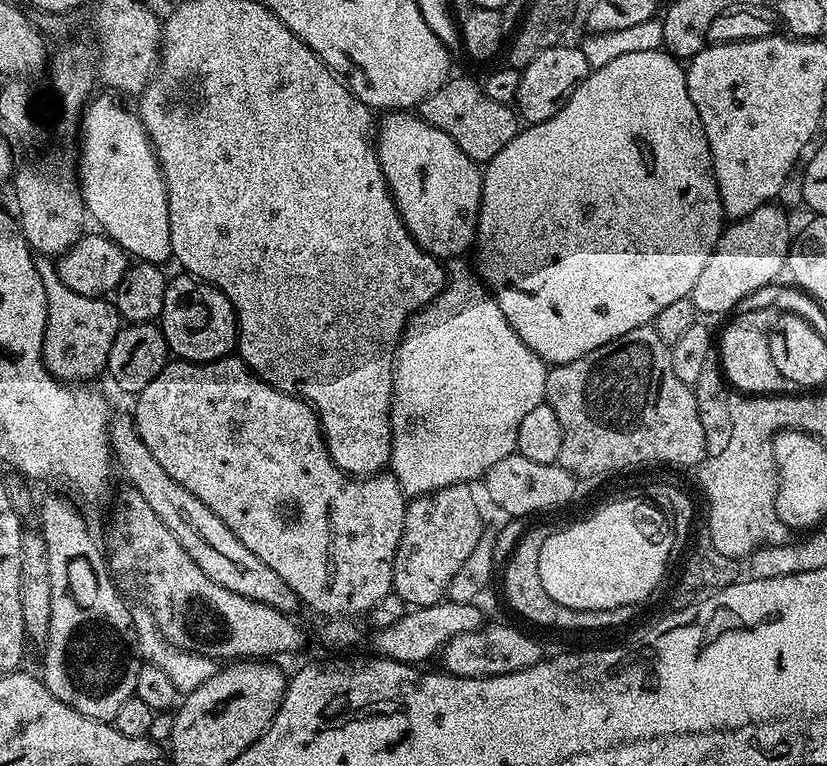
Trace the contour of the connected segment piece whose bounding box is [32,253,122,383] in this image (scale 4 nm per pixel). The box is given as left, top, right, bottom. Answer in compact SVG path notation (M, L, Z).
M35 253L32 261L46 291L47 324L43 338L43 360L48 372L63 383L76 382L78 378L98 373L101 375L108 365L110 346L122 324L115 305L101 297L80 295L70 290L58 275L53 257Z

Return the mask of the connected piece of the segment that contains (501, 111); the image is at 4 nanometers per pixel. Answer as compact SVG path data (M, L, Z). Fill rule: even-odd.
M449 78L439 90L419 104L418 115L430 126L450 134L450 138L458 142L458 150L477 162L492 160L494 154L515 138L518 131L517 113L509 105L494 102L481 85L472 80Z

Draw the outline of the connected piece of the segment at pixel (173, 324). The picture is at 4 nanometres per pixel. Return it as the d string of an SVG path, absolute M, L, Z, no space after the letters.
M187 274L179 275L173 275L168 281L158 321L168 343L169 353L176 360L188 360L191 364L208 364L212 360L221 360L223 356L233 355L238 348L236 311L226 294L204 280L197 280Z

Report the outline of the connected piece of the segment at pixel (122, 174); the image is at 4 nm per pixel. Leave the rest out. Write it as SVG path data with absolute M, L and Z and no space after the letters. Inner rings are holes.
M98 96L85 107L82 135L79 137L78 183L82 189L87 215L91 219L93 216L100 223L99 231L109 240L113 240L122 251L127 252L129 257L146 264L167 265L172 260L170 206L160 159L152 148L148 131L139 115L133 109L131 112L130 109L123 108L118 101L111 100L108 96Z

